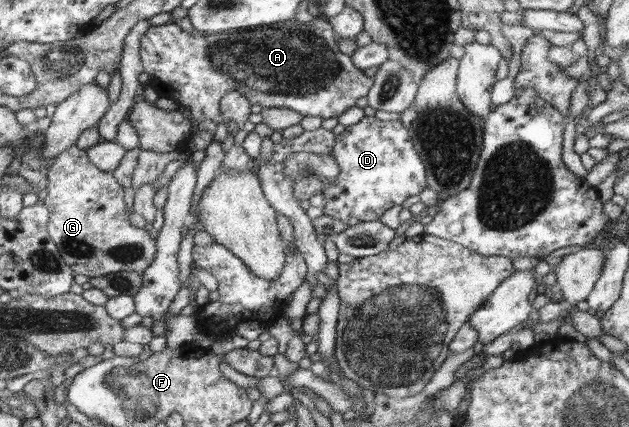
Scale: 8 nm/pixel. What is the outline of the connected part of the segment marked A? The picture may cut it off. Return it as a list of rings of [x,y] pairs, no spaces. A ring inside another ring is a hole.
[[[315,18],[306,24],[305,22],[299,22],[297,20],[287,20],[286,22],[253,27],[252,29],[239,29],[216,34],[199,33],[194,30],[193,34],[189,35],[183,32],[180,26],[177,26],[177,22],[170,22],[163,24],[163,26],[150,26],[146,34],[140,39],[139,55],[144,72],[147,73],[151,79],[150,84],[153,85],[160,97],[171,98],[171,100],[174,100],[180,107],[187,108],[196,121],[212,120],[216,124],[225,123],[228,132],[235,136],[237,130],[239,130],[239,126],[237,126],[237,123],[233,122],[233,120],[223,118],[222,116],[222,98],[226,95],[226,92],[229,91],[237,91],[243,94],[251,104],[259,104],[265,108],[290,108],[291,110],[300,112],[304,117],[317,117],[321,119],[339,117],[339,114],[343,114],[345,110],[353,108],[353,106],[356,105],[355,102],[357,102],[359,98],[363,98],[363,96],[369,94],[371,84],[374,84],[374,79],[365,76],[364,72],[354,64],[352,56],[347,56],[347,54],[339,52],[337,40],[335,40],[335,36],[333,36],[333,30],[334,28],[329,20],[326,18]]]

